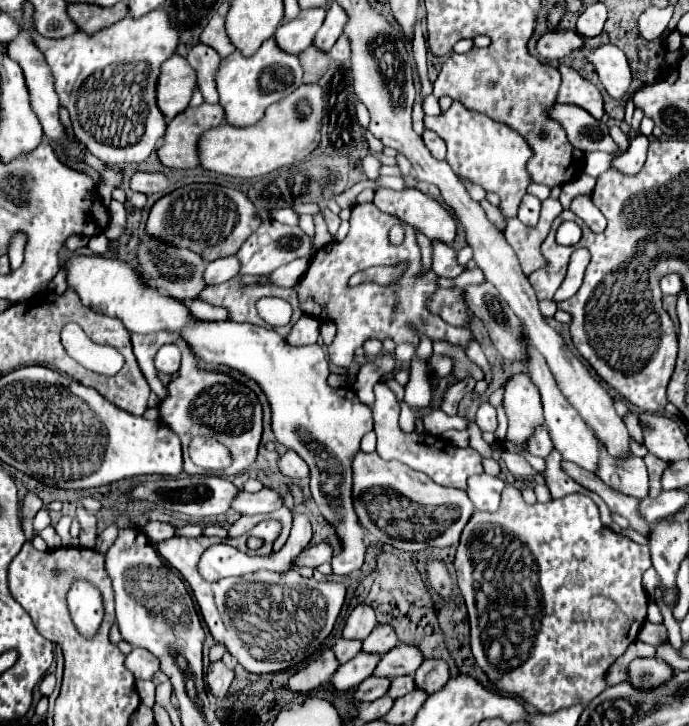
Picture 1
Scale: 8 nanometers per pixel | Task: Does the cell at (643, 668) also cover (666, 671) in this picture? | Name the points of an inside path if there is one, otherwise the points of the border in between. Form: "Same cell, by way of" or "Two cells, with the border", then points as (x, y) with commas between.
Same cell, by way of (655, 668)

